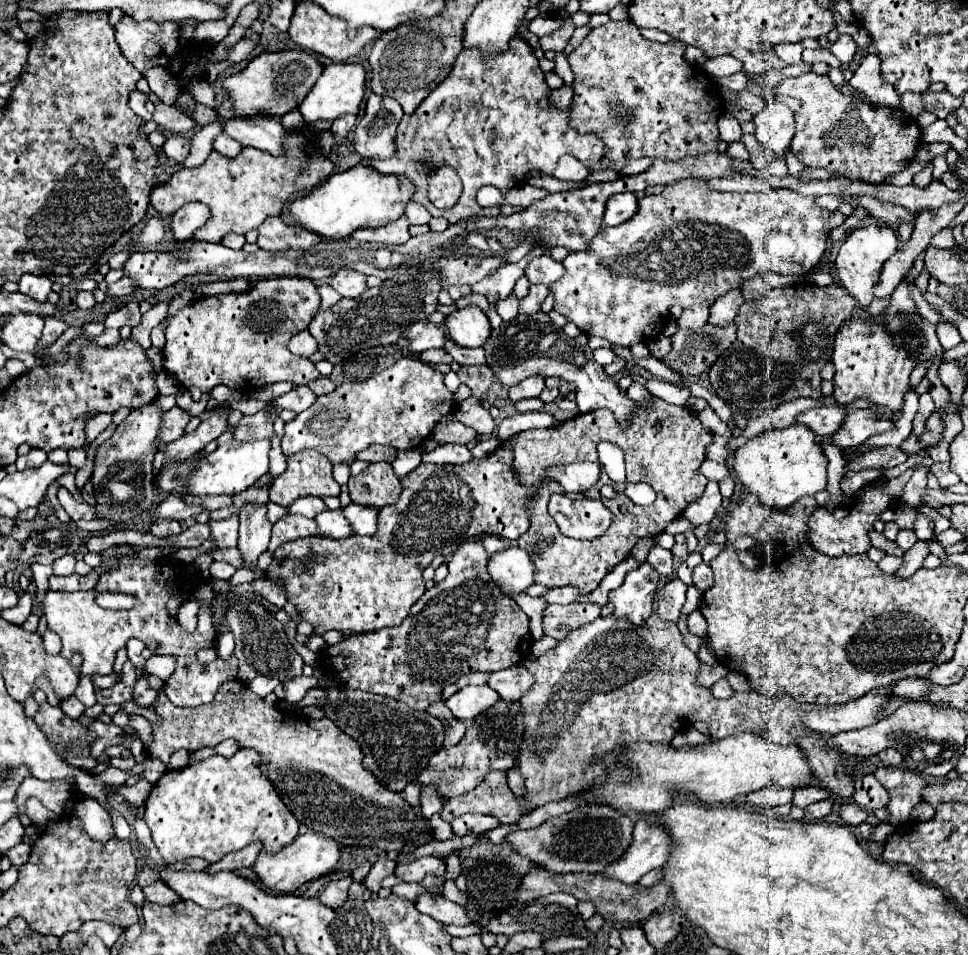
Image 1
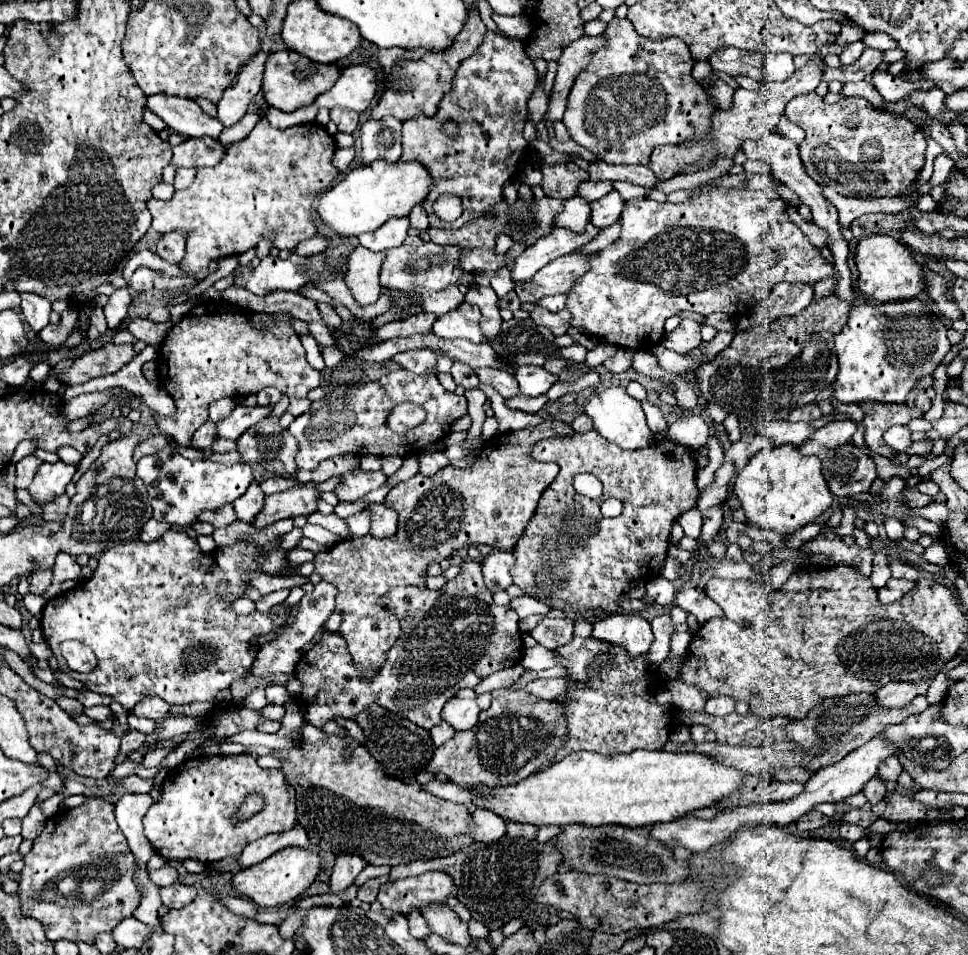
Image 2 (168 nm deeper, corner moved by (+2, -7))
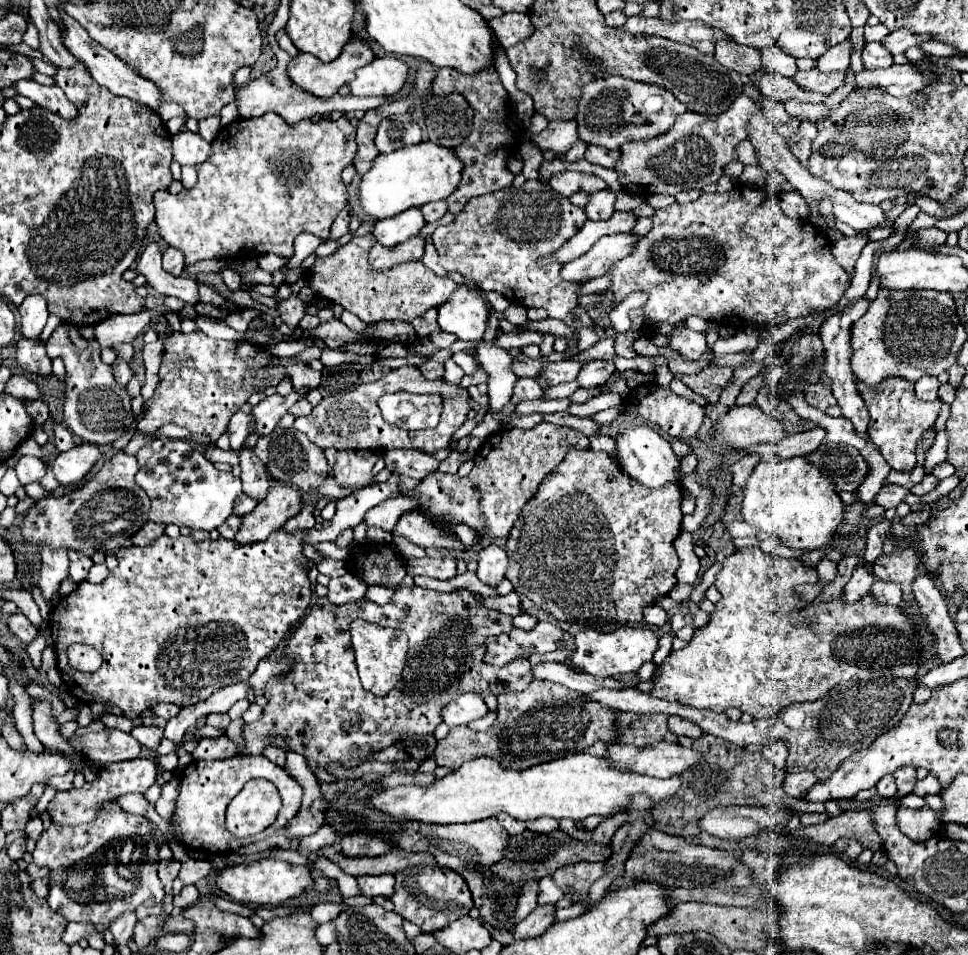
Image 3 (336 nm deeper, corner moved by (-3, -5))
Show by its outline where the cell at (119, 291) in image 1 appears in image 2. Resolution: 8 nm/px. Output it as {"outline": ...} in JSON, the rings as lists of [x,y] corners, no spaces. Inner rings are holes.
{"outline":[[[140,266],[134,274],[132,274],[132,280],[130,280],[132,288],[136,292],[142,292],[142,290],[152,290],[154,288],[154,272],[146,266]]]}

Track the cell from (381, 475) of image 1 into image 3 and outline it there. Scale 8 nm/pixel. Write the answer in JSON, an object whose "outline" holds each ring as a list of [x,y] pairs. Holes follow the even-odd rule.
{"outline":[[[343,450],[337,454],[333,478],[339,486],[357,492],[373,480],[371,468],[377,462],[377,458],[379,454],[373,450]]]}

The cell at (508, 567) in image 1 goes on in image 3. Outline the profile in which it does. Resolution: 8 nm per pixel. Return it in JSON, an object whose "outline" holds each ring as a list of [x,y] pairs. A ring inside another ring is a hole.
{"outline":[[[489,544],[479,552],[477,564],[479,564],[477,578],[489,586],[497,586],[499,582],[505,580],[505,570],[507,570],[509,558],[501,546]]]}

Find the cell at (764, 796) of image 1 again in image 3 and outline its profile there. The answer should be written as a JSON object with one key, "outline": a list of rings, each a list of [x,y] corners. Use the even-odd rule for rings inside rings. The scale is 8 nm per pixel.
{"outline":[[[797,772],[797,774],[787,774],[785,782],[783,782],[783,790],[785,794],[799,798],[809,786],[813,786],[817,782],[817,778],[809,772]]]}

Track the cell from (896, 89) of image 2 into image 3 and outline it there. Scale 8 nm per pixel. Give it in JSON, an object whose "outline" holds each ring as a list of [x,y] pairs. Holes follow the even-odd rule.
{"outline":[[[867,42],[863,48],[863,64],[867,70],[889,68],[893,64],[893,56],[885,50],[881,42]]]}

